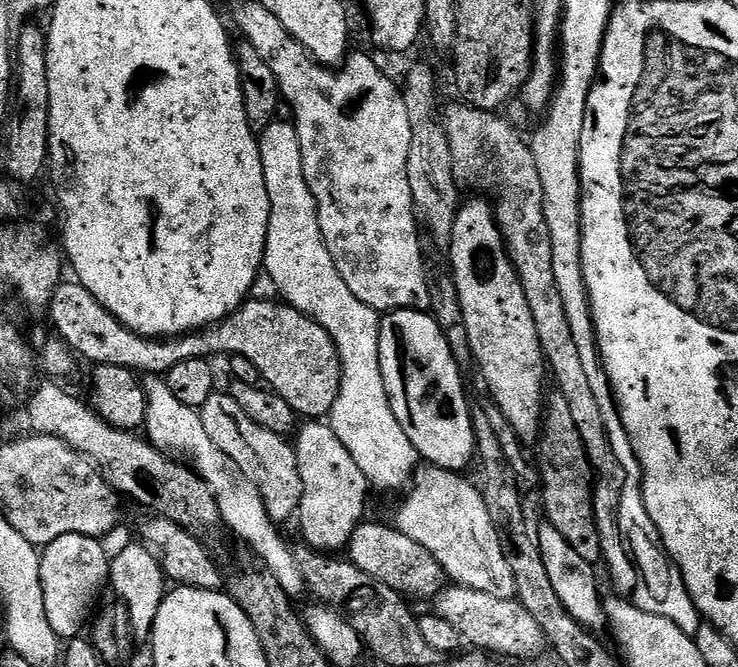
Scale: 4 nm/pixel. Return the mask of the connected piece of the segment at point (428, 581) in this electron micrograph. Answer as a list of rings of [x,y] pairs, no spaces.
[[[362,522],[356,530],[346,549],[347,559],[351,560],[358,570],[366,570],[370,578],[378,578],[378,582],[386,582],[395,592],[405,598],[412,596],[428,596],[435,598],[444,591],[446,577],[438,558],[426,550],[426,546],[414,542],[414,538],[406,538],[399,528],[388,524],[368,524]]]

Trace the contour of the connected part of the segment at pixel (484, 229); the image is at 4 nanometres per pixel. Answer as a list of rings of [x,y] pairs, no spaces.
[[[487,199],[484,200],[472,200],[469,204],[467,201],[467,203],[461,207],[460,213],[456,215],[454,230],[452,231],[452,238],[450,241],[450,247],[452,247],[452,264],[450,263],[450,271],[458,286],[458,298],[462,302],[462,314],[466,314],[466,334],[470,334],[472,359],[478,365],[478,368],[480,364],[480,372],[484,375],[484,384],[488,387],[489,394],[492,395],[491,403],[495,405],[495,407],[500,408],[502,414],[506,414],[506,422],[510,422],[510,426],[514,426],[514,430],[518,434],[521,444],[532,446],[539,441],[542,431],[544,405],[546,403],[546,391],[544,392],[546,365],[544,362],[544,355],[540,349],[540,343],[538,342],[538,330],[534,330],[534,314],[530,314],[530,306],[526,302],[526,293],[522,290],[522,282],[518,278],[516,267],[512,265],[512,260],[508,256],[508,248],[504,245],[504,235],[501,234],[499,226],[496,225],[496,213],[493,205],[489,203]]]

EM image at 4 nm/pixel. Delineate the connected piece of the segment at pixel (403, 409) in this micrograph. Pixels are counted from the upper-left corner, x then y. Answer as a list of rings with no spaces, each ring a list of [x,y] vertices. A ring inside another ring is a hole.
[[[414,308],[387,313],[380,322],[380,365],[394,418],[406,430],[417,457],[438,468],[463,473],[477,455],[470,398],[464,393],[462,369],[454,362],[436,319]]]

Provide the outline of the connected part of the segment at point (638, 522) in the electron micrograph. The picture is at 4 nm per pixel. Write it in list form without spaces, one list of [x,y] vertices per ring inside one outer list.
[[[610,402],[605,403],[603,409],[608,442],[614,452],[617,466],[624,477],[622,498],[618,502],[618,526],[620,527],[620,537],[626,542],[628,553],[632,556],[632,562],[638,572],[638,584],[632,592],[631,599],[642,610],[646,610],[646,614],[658,614],[658,618],[670,618],[670,622],[674,622],[674,626],[678,626],[678,630],[682,630],[690,637],[695,637],[702,623],[701,614],[690,598],[690,590],[686,590],[686,582],[682,578],[682,574],[664,551],[660,535],[654,526],[654,518],[650,518],[650,513],[646,510],[642,487],[644,475],[632,449],[632,443],[620,422],[618,410]]]

